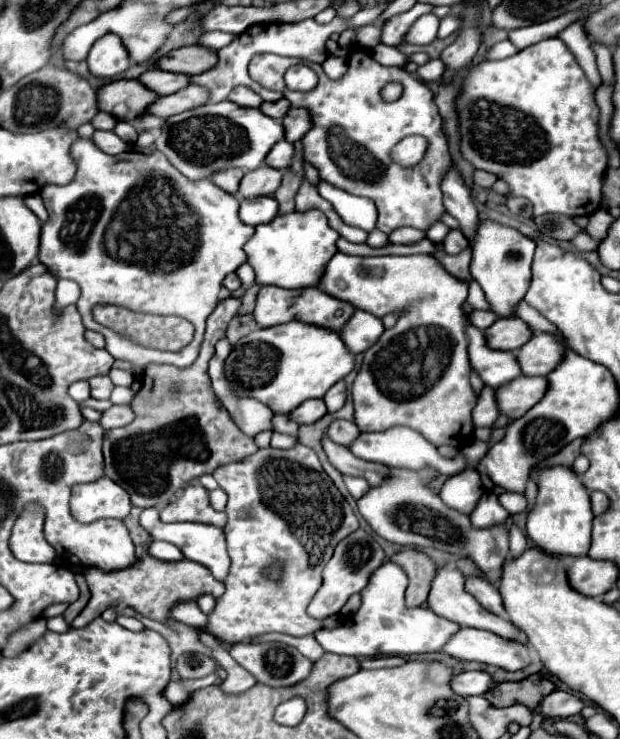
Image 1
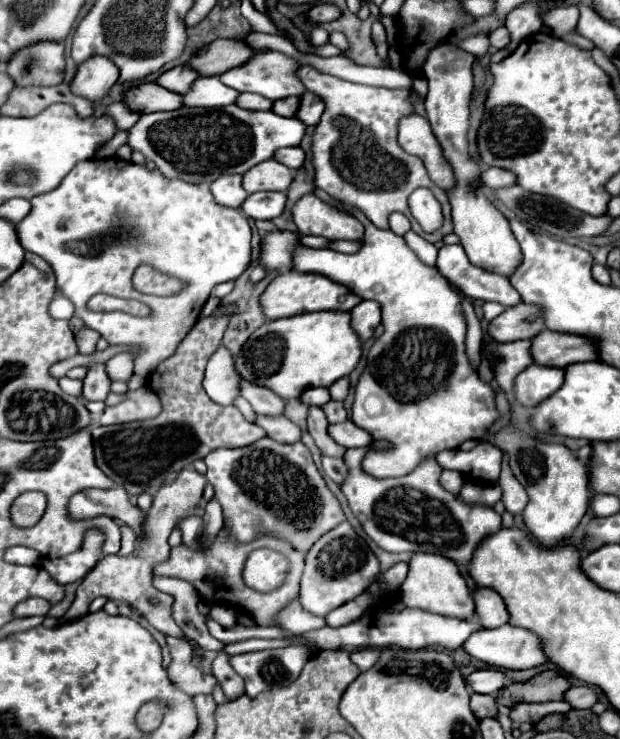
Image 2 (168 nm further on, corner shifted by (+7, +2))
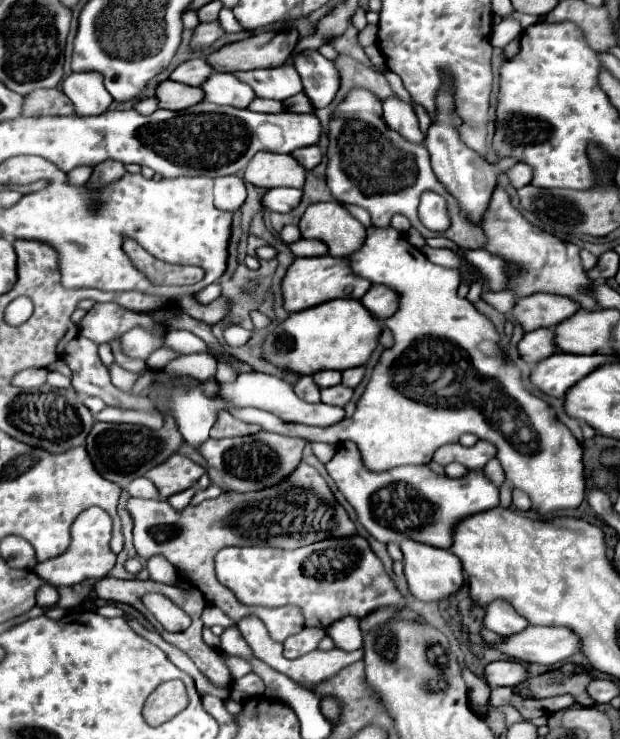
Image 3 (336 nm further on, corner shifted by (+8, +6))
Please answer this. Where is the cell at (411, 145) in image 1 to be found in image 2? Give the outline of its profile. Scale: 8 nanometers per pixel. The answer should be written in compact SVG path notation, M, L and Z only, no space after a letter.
M410 115L400 121L398 127L398 143L400 147L416 155L424 161L432 183L436 183L444 193L450 193L456 185L456 177L452 173L452 165L444 161L444 153L440 153L440 143L432 133L428 121L420 115Z

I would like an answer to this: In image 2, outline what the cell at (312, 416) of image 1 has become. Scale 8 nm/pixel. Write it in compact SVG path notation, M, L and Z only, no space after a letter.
M316 387L316 389L306 389L306 391L302 393L300 401L302 401L306 407L310 407L310 405L322 407L324 403L330 401L330 393L328 393L328 389L324 389L324 387L320 387L320 389L318 389L318 387Z

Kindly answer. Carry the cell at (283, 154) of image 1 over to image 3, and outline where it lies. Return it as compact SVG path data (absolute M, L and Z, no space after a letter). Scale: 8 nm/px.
M317 145L297 149L297 151L293 151L291 155L295 155L295 159L297 159L305 169L313 169L313 167L319 165L321 159L323 159L323 153L321 153L321 149L319 149Z

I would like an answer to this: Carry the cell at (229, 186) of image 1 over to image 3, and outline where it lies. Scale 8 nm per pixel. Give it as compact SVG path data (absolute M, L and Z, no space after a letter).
M217 177L215 179L215 205L223 211L237 211L247 197L241 177Z

